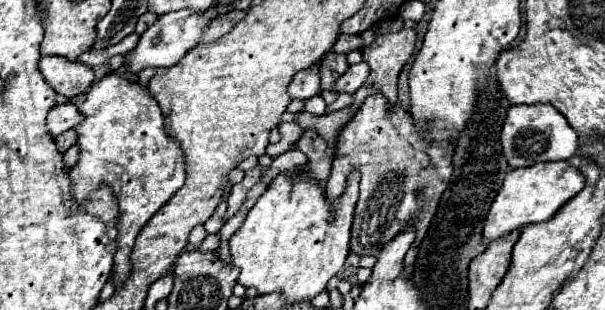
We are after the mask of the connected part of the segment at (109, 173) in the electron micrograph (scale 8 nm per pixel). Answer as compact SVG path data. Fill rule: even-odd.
M106 73L94 83L78 105L86 117L76 129L80 161L72 167L72 195L76 201L88 199L92 189L112 185L118 199L118 253L114 257L114 285L122 285L131 272L130 255L136 235L148 219L168 203L184 185L184 157L180 145L164 131L164 115L152 93L138 81Z

